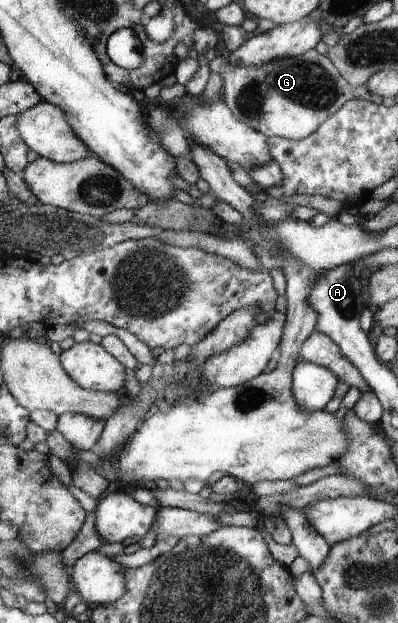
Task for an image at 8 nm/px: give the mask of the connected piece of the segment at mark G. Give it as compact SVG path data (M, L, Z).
M316 49L299 57L278 59L262 67L234 67L227 57L216 56L209 62L209 67L222 78L221 100L228 105L233 116L268 138L285 137L296 141L307 138L351 99L369 98L365 85L350 86L348 79L339 74L335 63L327 55L321 56Z

